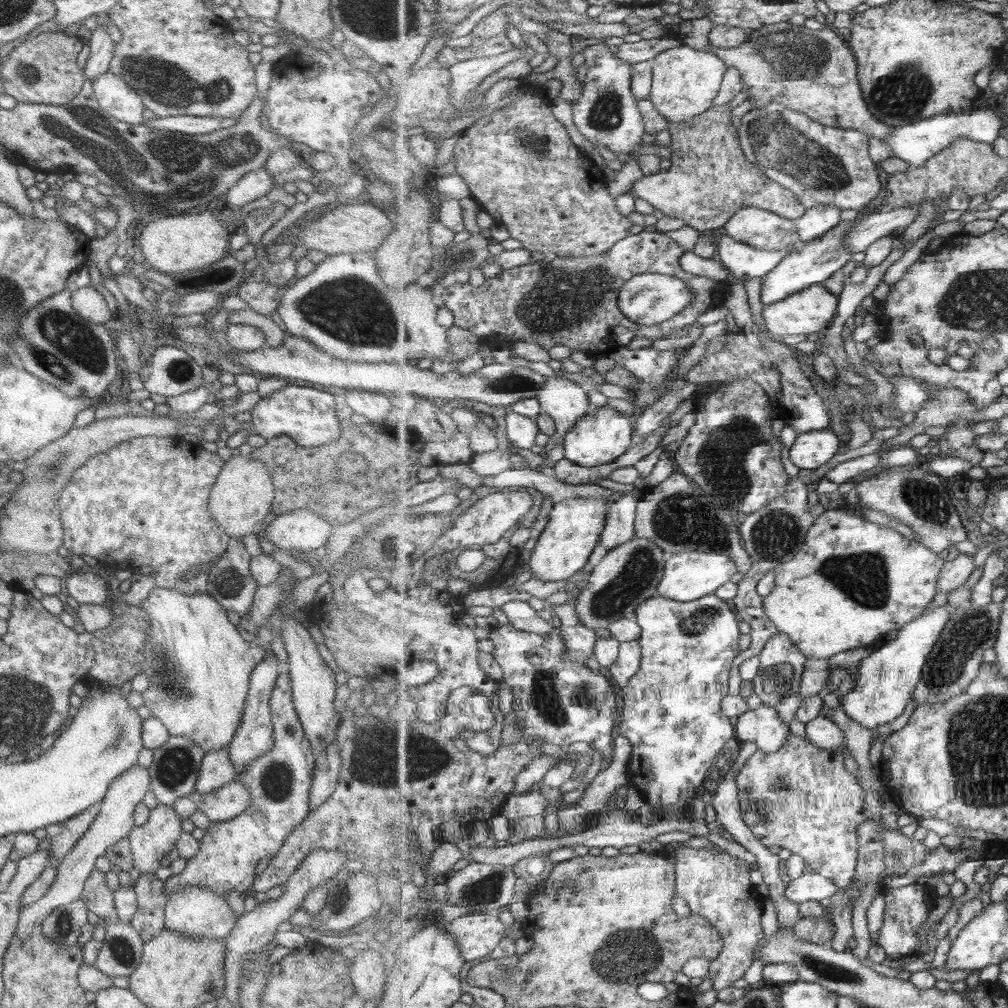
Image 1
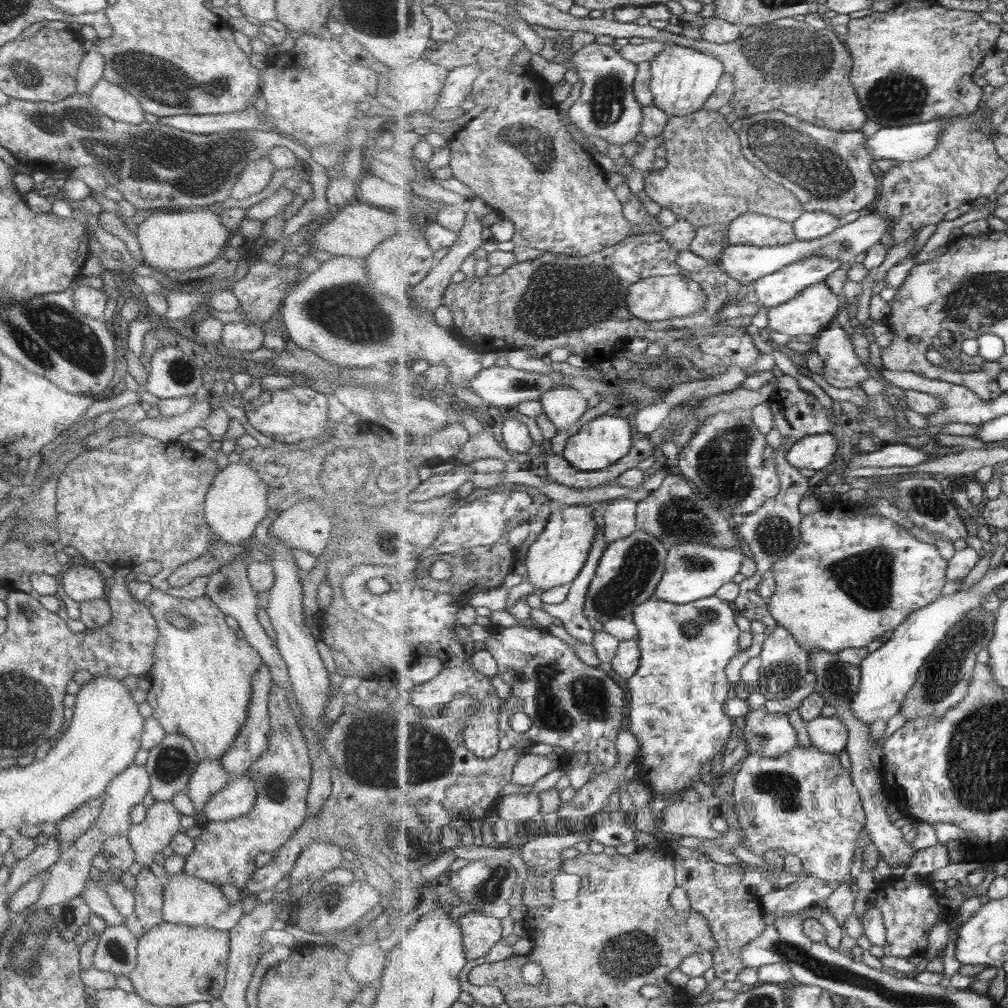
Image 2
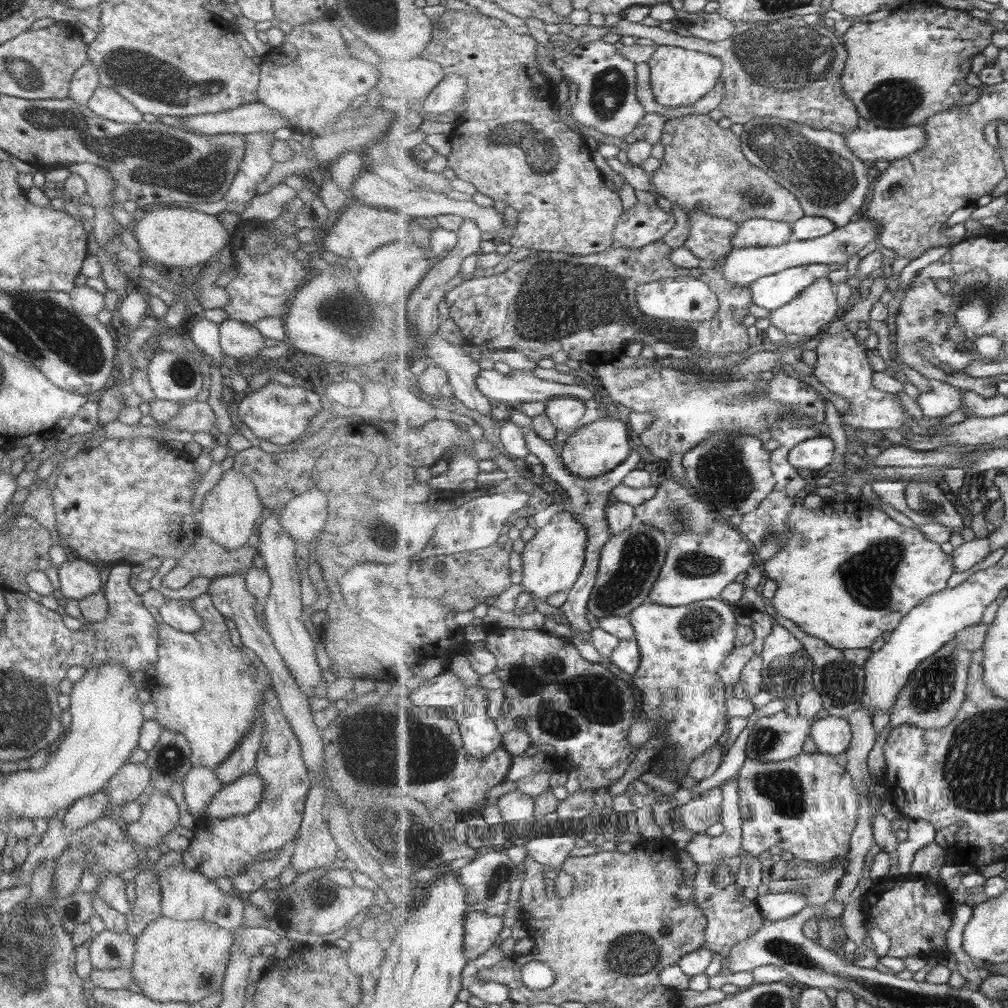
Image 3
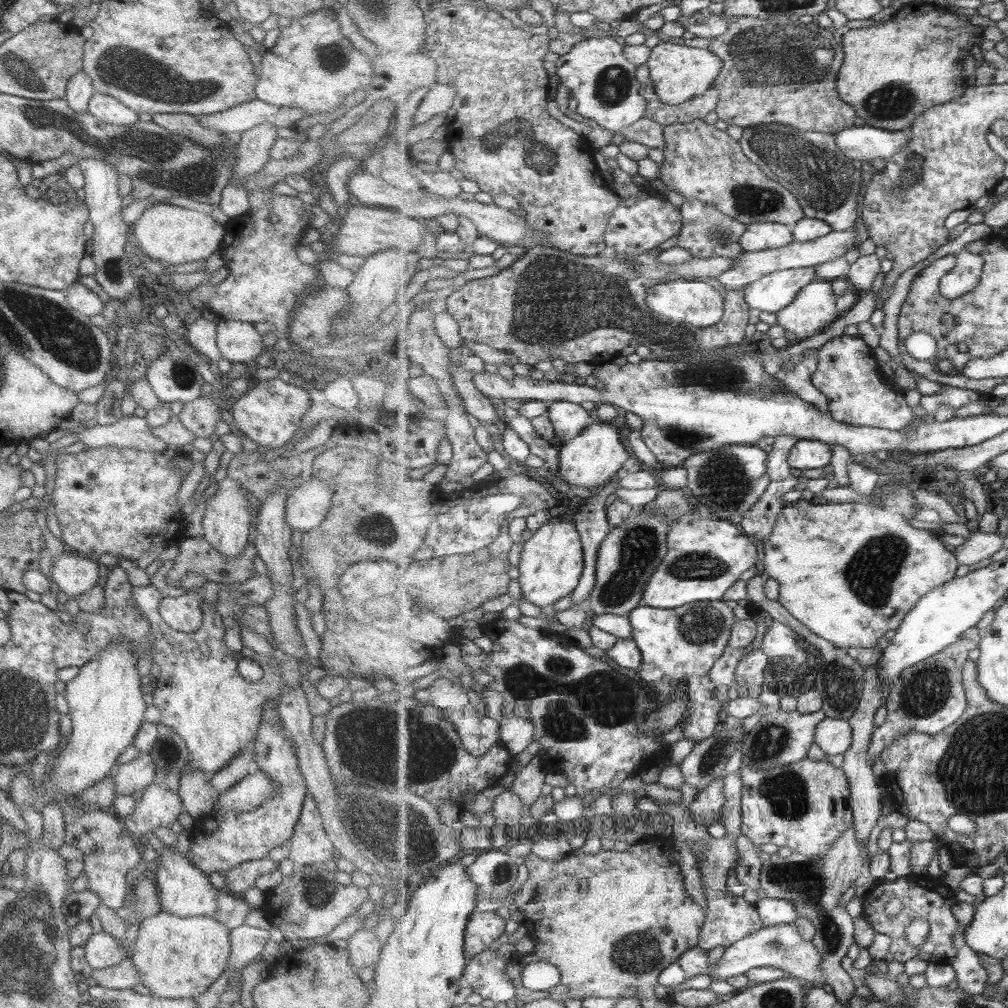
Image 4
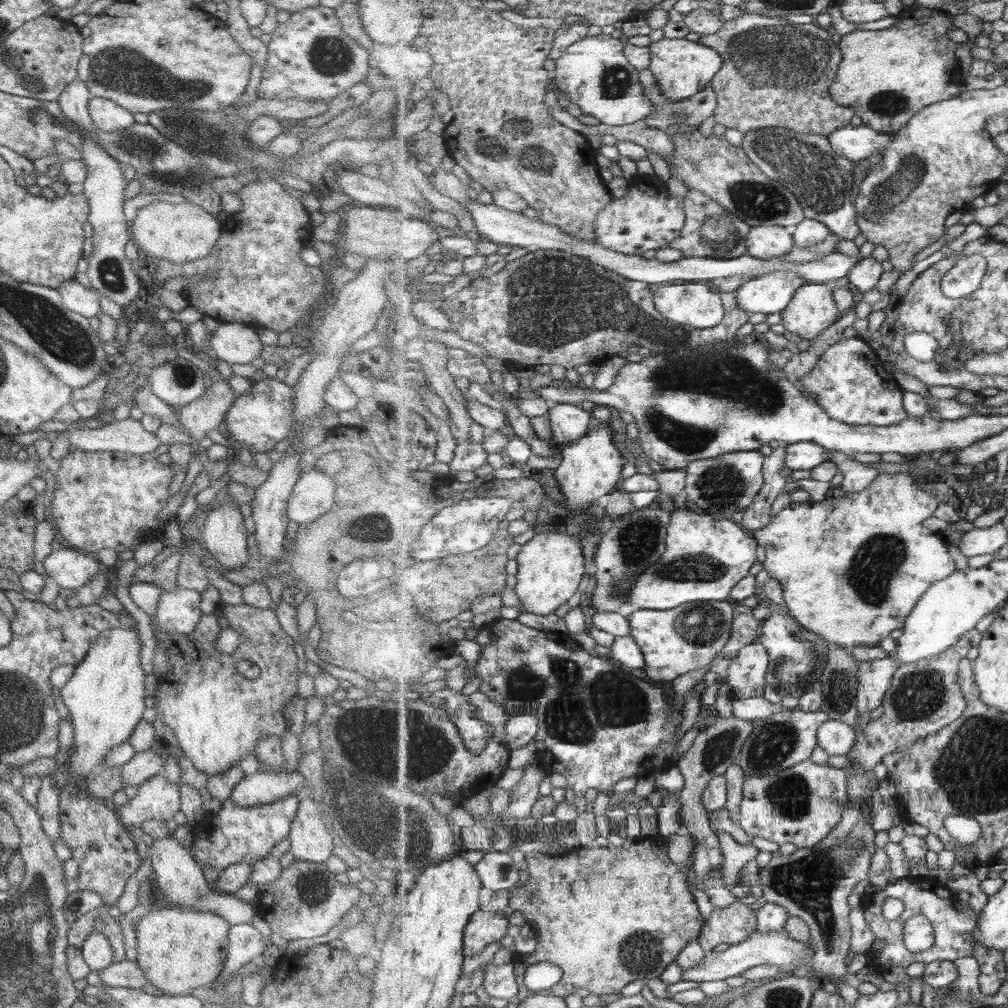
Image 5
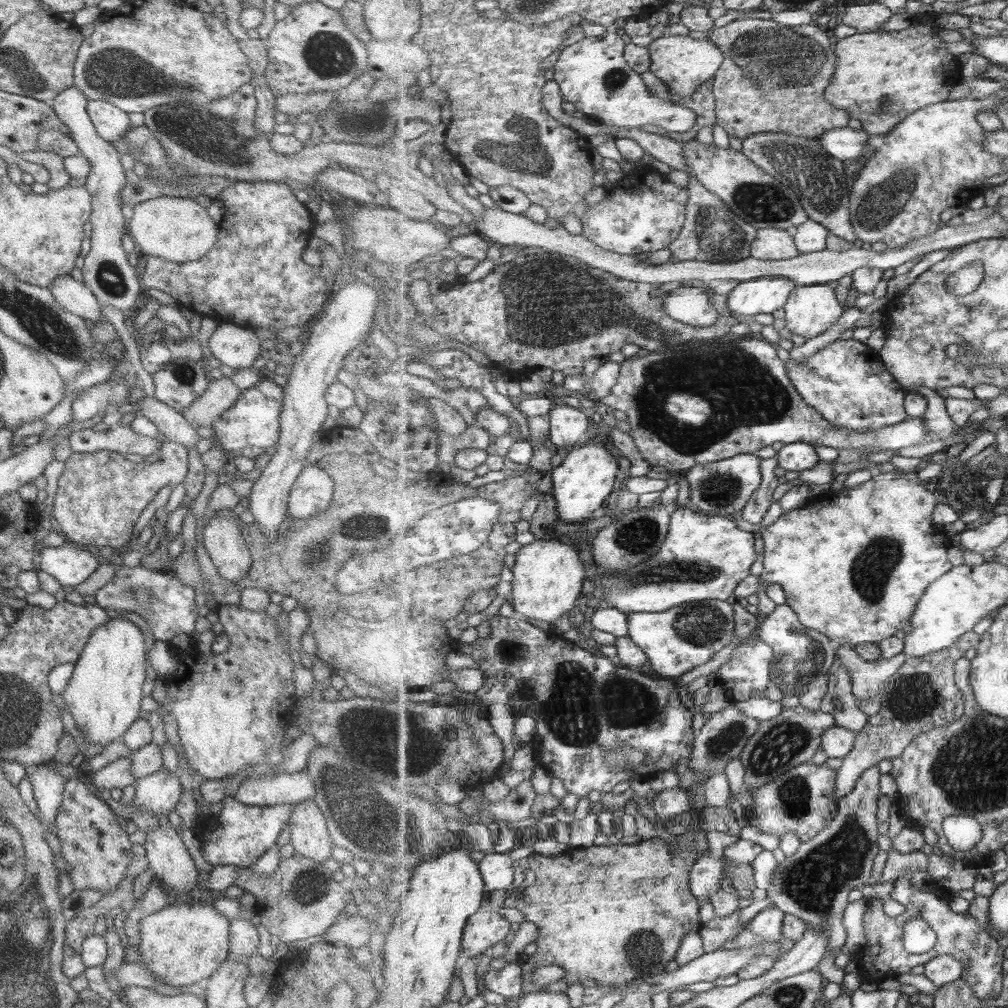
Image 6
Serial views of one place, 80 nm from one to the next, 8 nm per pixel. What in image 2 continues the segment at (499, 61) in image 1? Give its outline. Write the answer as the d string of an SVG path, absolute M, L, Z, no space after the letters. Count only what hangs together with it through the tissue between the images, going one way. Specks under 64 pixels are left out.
M479 64L455 69L445 81L445 87L443 87L437 107L460 106L466 99L471 97L470 87L479 74L481 74Z

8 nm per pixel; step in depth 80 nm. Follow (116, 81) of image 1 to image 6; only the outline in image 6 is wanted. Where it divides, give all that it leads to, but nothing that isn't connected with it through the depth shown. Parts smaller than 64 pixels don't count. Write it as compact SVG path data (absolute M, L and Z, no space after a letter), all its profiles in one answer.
M87 100L85 107L93 128L103 140L111 142L131 126L126 112L103 100Z

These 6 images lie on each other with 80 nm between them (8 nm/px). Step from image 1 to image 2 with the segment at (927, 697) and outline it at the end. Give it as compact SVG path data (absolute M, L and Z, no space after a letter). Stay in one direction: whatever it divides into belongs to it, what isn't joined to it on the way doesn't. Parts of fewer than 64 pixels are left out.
M984 608L971 611L969 616L957 623L929 656L921 667L915 686L907 693L907 698L902 704L900 714L906 720L916 719L925 715L942 717L950 708L959 704L968 694L970 684L974 680L977 654L989 647L994 636L996 614Z

